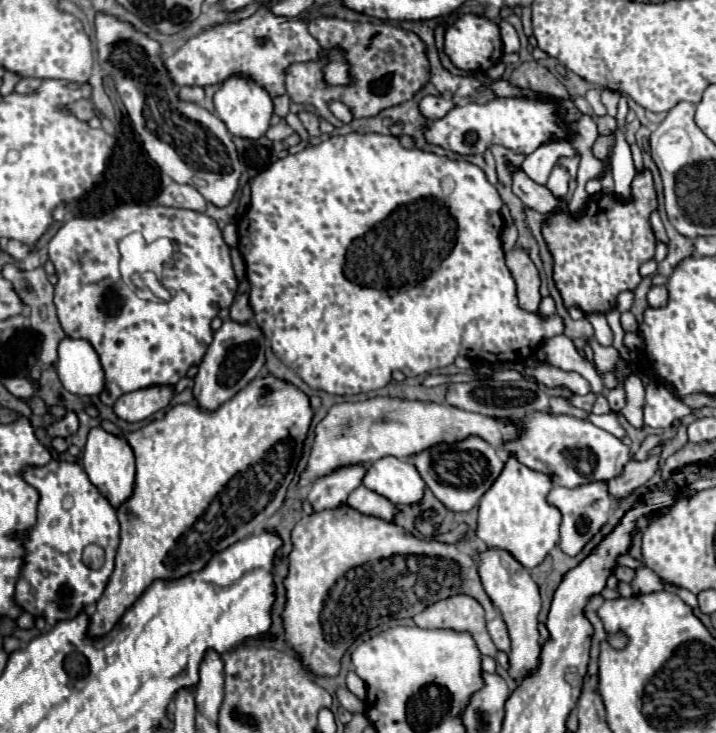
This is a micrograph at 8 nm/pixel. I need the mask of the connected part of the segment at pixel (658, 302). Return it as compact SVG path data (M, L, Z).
M665 285L651 287L651 291L649 291L649 295L647 295L651 307L663 307L663 305L667 303L667 297L669 297L669 293L667 293L667 287L665 287Z

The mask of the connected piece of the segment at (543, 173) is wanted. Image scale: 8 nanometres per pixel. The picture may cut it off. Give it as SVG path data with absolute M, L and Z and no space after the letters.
M547 141L539 145L533 153L529 153L521 165L521 169L539 185L545 185L551 169L561 157L575 155L575 149L569 141Z

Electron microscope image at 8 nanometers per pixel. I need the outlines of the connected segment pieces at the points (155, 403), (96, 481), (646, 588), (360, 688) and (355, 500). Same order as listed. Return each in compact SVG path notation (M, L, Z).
M151 385L117 399L115 413L125 421L143 421L167 407L175 397L175 385Z
M93 427L87 435L81 463L83 463L91 483L103 493L103 497L109 499L109 503L113 507L119 507L119 503L123 503L123 499L131 497L133 483L135 483L135 455L123 437L107 433L101 427Z
M647 567L637 569L637 577L633 579L631 587L633 587L635 593L653 593L653 591L661 591L663 589L661 579Z
M349 673L347 675L347 689L355 695L355 697L359 697L359 699L365 699L365 693L367 693L367 689L365 689L365 683L355 675L355 673Z
M360 485L349 495L347 504L360 513L373 515L373 517L379 517L385 521L393 521L395 515L399 513L397 507L389 499L381 497L364 485Z

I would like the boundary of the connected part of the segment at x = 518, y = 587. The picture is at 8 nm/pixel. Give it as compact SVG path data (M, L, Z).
M485 549L485 551L477 551L475 559L479 561L481 583L489 595L489 599L493 601L493 605L501 611L501 615L507 623L507 629L509 629L509 637L511 637L509 673L515 681L521 681L539 665L539 651L541 651L541 637L537 631L537 615L541 609L539 587L531 579L529 571L509 551Z

